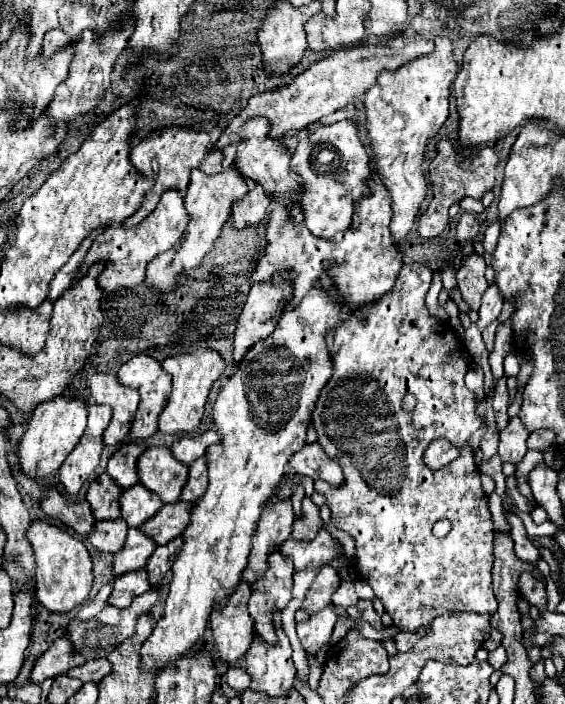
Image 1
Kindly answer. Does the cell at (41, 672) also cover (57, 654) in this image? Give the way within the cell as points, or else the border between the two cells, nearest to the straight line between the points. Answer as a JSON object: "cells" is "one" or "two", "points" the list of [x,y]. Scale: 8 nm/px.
{"cells":"one","points":[[48,660]]}

